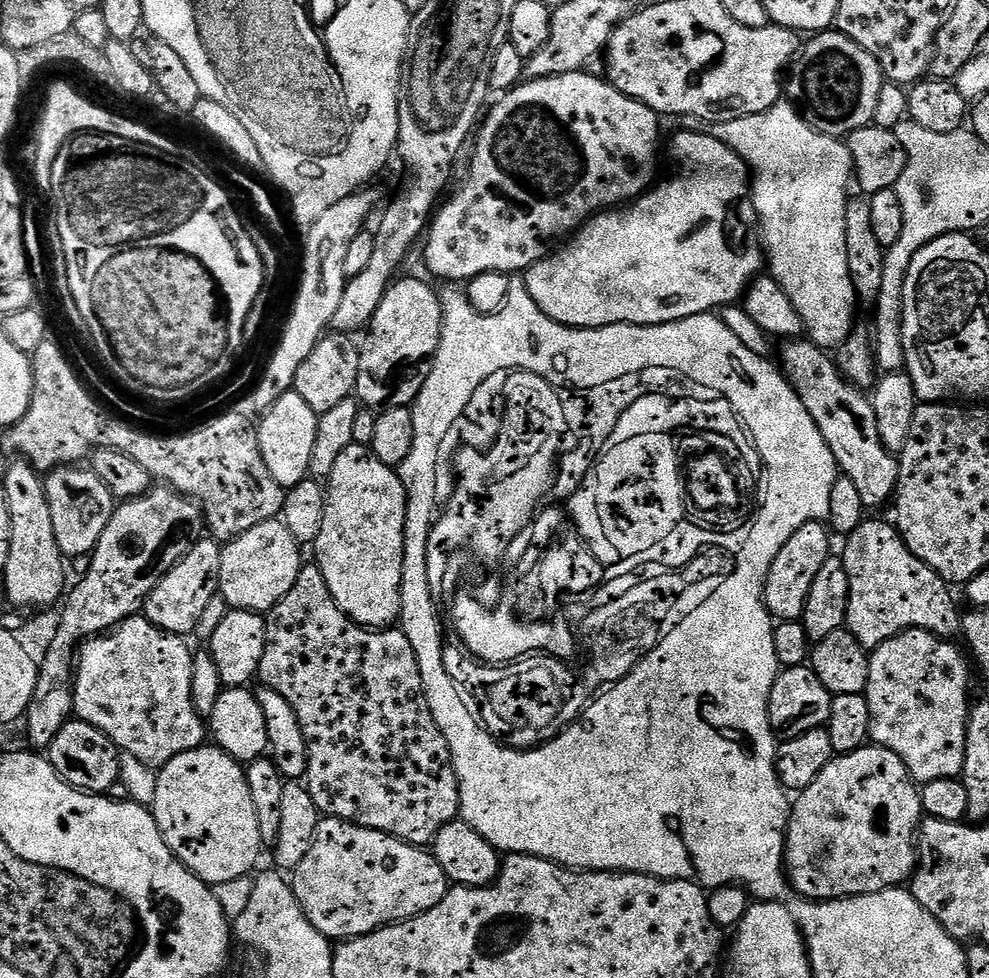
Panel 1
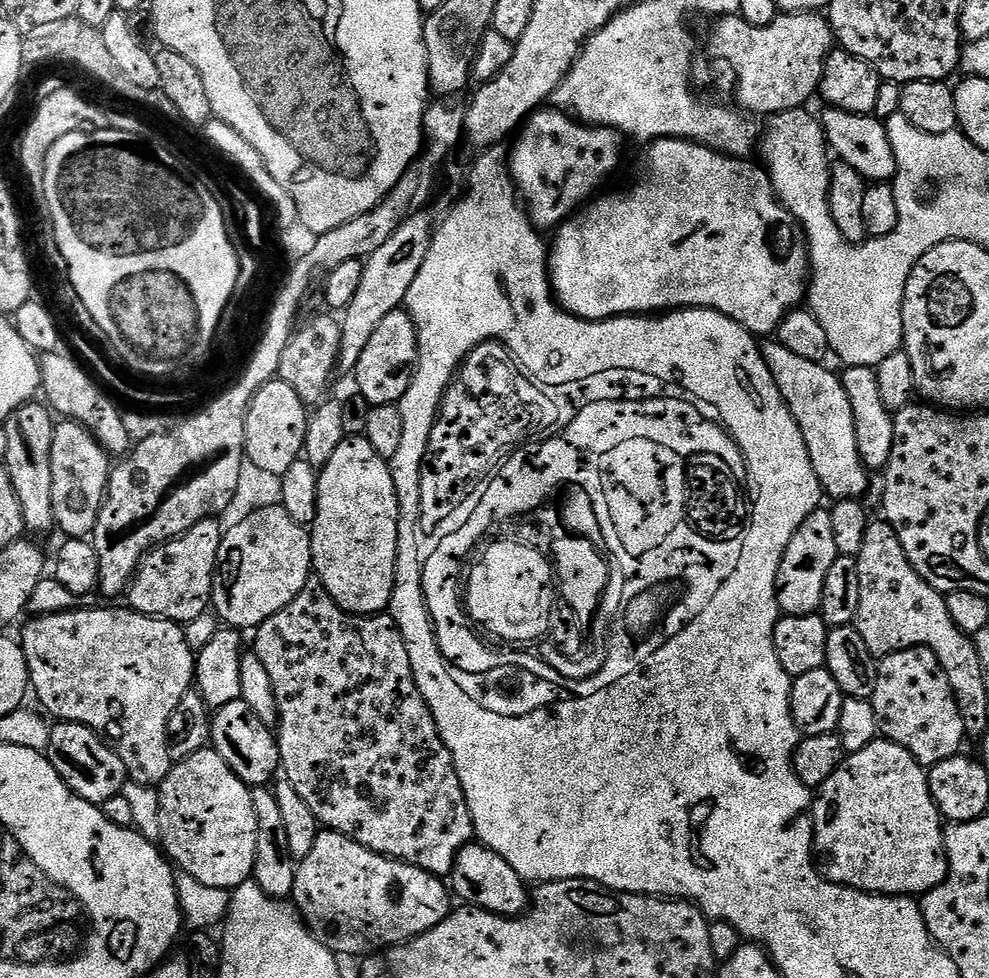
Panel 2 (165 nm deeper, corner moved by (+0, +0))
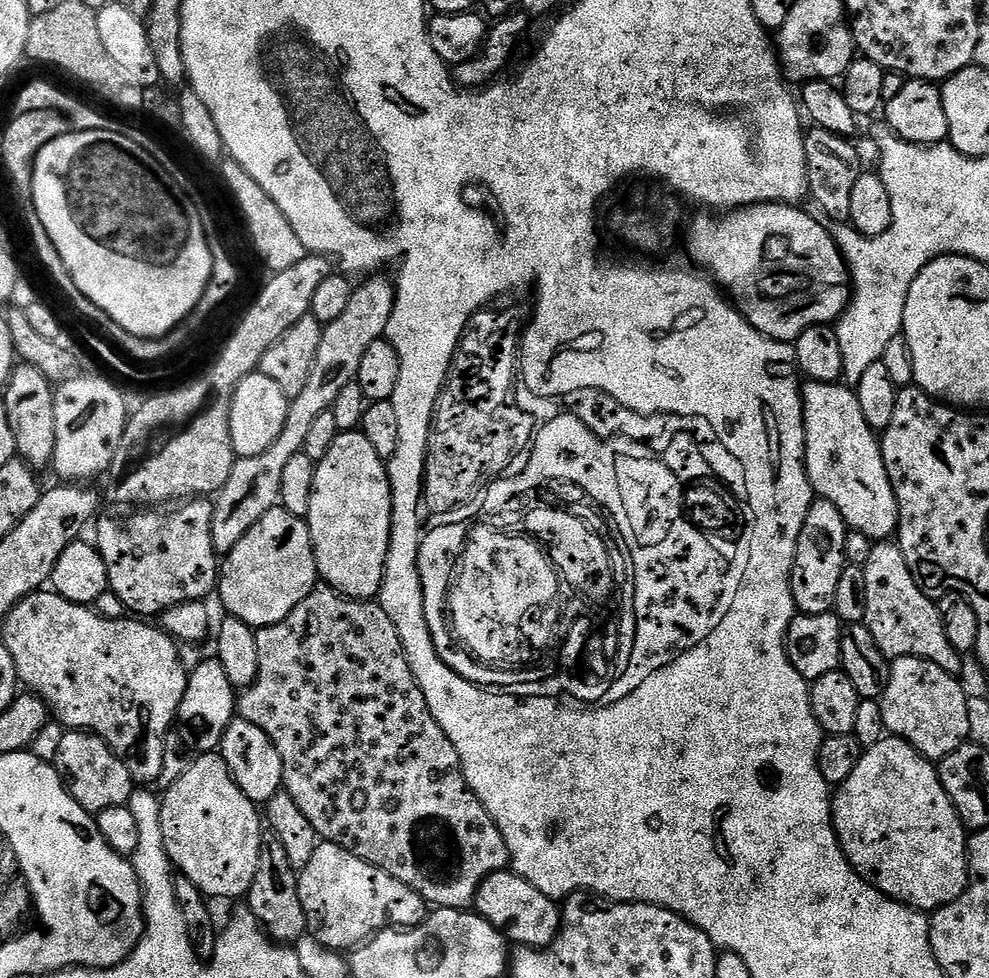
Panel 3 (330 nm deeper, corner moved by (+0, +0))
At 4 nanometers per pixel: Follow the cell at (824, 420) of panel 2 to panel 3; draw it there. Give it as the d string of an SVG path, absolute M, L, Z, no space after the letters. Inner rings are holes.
M808 380L807 383L803 385L802 395L804 397L804 465L806 466L808 477L812 483L813 493L821 500L834 502L834 506L838 506L838 514L842 514L842 518L847 522L851 531L866 534L874 542L884 542L889 538L895 537L896 527L898 526L898 502L894 494L894 486L886 474L886 462L882 458L880 440L878 439L877 433L873 432L871 426L866 422L866 417L862 415L862 406L858 406L858 398L856 397L855 391L840 382L827 384L826 382L818 382L817 380Z

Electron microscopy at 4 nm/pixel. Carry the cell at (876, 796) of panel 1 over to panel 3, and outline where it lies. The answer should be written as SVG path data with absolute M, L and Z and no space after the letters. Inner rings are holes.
M885 735L883 740L861 751L858 766L854 766L854 774L850 774L850 778L846 778L846 782L842 782L835 789L832 798L832 825L836 827L836 837L846 854L848 865L870 886L874 886L882 894L886 894L900 904L905 904L908 908L915 908L917 912L931 914L937 912L942 906L950 906L950 902L962 898L962 894L968 888L969 833L963 822L960 821L958 810L954 810L954 802L950 802L950 794L946 794L946 790L942 786L937 765L924 757L918 750L914 750L914 746L910 746L905 740L899 740L897 736Z

